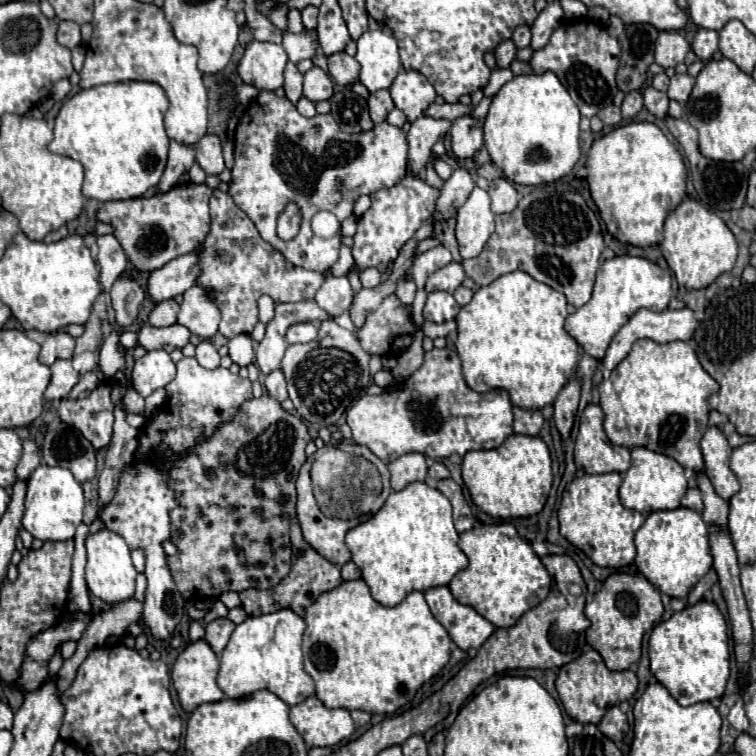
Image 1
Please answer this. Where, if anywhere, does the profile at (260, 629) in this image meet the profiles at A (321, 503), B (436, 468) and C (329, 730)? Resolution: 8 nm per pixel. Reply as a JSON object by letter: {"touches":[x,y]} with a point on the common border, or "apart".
{"A":"apart","B":"apart","C":{"touches":[302,700]}}

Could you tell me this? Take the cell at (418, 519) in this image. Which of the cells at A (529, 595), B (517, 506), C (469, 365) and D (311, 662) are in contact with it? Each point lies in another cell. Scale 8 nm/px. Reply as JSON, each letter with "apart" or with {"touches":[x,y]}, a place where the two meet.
{"A":{"touches":[465,556]},"B":"apart","C":"apart","D":{"touches":[382,604]}}

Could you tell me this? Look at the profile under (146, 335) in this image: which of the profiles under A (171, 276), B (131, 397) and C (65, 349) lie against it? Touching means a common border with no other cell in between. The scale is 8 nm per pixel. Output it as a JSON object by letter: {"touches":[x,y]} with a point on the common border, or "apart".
{"A":"apart","B":"apart","C":"apart"}

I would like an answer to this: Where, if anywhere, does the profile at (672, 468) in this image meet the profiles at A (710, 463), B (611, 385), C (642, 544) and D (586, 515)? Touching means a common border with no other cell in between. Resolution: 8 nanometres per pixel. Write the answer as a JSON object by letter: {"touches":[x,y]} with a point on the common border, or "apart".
{"A":"apart","B":{"touches":[663,454]},"C":{"touches":[661,510]},"D":{"touches":[621,501]}}

